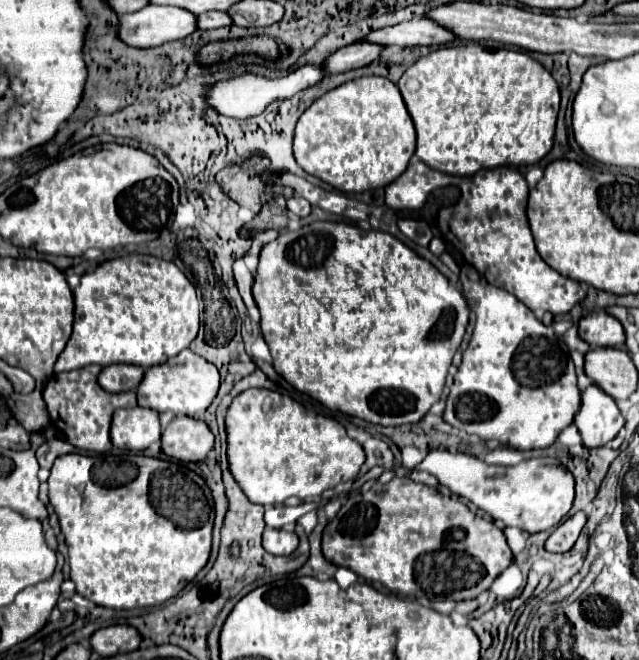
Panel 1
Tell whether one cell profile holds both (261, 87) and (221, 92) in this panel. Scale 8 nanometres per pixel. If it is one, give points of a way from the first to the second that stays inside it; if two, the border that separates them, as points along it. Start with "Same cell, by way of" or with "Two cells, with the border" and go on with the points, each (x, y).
Same cell, by way of (241, 88)

